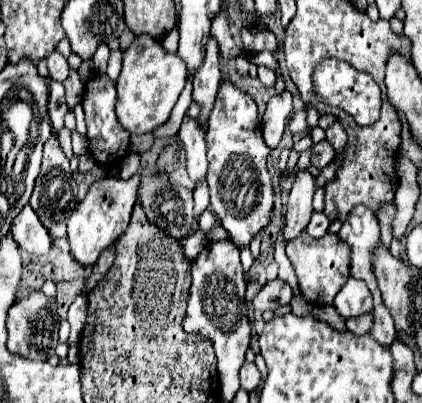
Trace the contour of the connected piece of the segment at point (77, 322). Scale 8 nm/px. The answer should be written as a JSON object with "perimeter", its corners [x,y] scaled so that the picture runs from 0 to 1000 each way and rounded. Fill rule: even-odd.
{"perimeter":[[[190,730],[175,754],[161,769],[161,799],[166,799],[166,839],[161,854],[175,859],[185,854],[185,839],[194,829],[199,799],[204,799],[204,730]]]}

